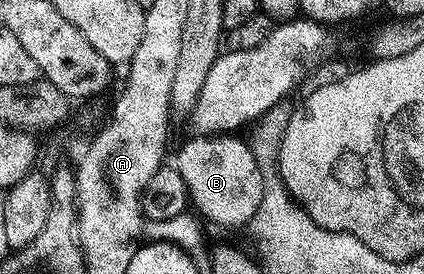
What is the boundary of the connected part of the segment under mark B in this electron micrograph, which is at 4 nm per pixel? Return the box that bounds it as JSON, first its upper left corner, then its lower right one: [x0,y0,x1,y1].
[173,133,265,227]

